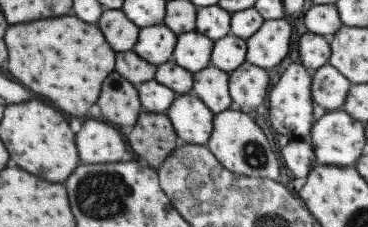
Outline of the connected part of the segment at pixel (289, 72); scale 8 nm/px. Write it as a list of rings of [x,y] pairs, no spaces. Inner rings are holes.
[[[297,63],[284,69],[278,81],[268,91],[268,115],[270,125],[288,139],[302,139],[308,135],[312,125],[312,105],[310,105],[311,72]]]

